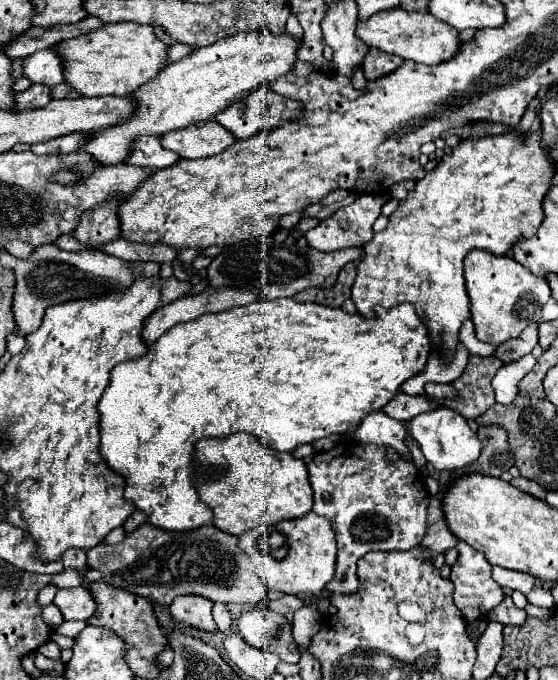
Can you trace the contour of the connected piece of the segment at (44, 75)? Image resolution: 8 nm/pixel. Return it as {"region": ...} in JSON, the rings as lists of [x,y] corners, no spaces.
{"region":[[[53,49],[33,53],[33,55],[23,59],[23,75],[31,83],[53,87],[53,85],[63,81],[61,57]]]}

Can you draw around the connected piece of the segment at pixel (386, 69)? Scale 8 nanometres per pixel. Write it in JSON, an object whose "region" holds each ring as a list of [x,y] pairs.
{"region":[[[369,49],[363,59],[363,73],[367,79],[379,79],[391,71],[395,71],[403,63],[401,57],[383,53],[379,49]]]}

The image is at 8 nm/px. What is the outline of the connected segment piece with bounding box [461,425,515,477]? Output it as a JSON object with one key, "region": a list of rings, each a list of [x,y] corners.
{"region":[[[485,425],[477,429],[479,441],[483,443],[481,455],[475,463],[461,469],[461,473],[483,473],[501,477],[501,473],[509,471],[515,465],[515,455],[507,443],[507,431],[497,425]]]}

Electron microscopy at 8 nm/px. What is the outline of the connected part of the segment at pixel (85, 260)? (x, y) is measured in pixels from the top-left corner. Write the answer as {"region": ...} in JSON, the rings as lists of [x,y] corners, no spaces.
{"region":[[[41,245],[33,251],[29,259],[13,257],[15,269],[15,295],[13,295],[13,315],[17,321],[17,329],[21,335],[29,335],[39,329],[43,313],[49,305],[95,297],[103,293],[111,293],[115,289],[125,289],[131,285],[133,275],[157,275],[161,265],[159,263],[129,263],[103,251],[79,251],[69,253],[59,249],[57,245]]]}

